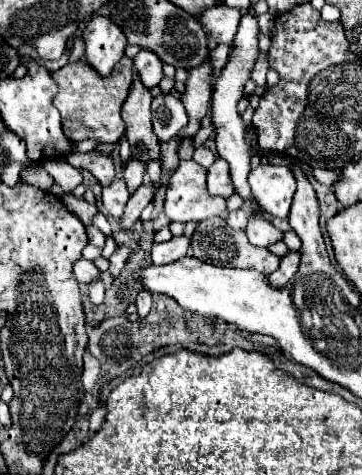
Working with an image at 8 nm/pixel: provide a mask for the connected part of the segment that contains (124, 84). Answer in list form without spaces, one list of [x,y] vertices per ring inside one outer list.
[[[123,57],[107,77],[95,75],[95,71],[91,71],[91,67],[87,67],[85,61],[65,65],[63,69],[51,75],[59,85],[59,93],[53,103],[61,113],[65,137],[71,141],[93,139],[97,143],[117,143],[119,137],[125,133],[121,105],[125,103],[125,97],[133,81],[133,61],[129,57]]]

